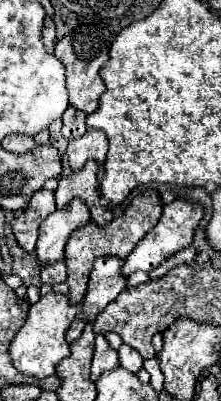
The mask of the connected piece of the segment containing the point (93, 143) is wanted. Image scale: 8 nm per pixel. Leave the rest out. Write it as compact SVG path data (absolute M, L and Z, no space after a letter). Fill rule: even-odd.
M88 129L80 139L68 141L68 165L72 171L78 171L88 159L96 159L98 163L102 163L106 159L106 149L106 135L98 129Z

